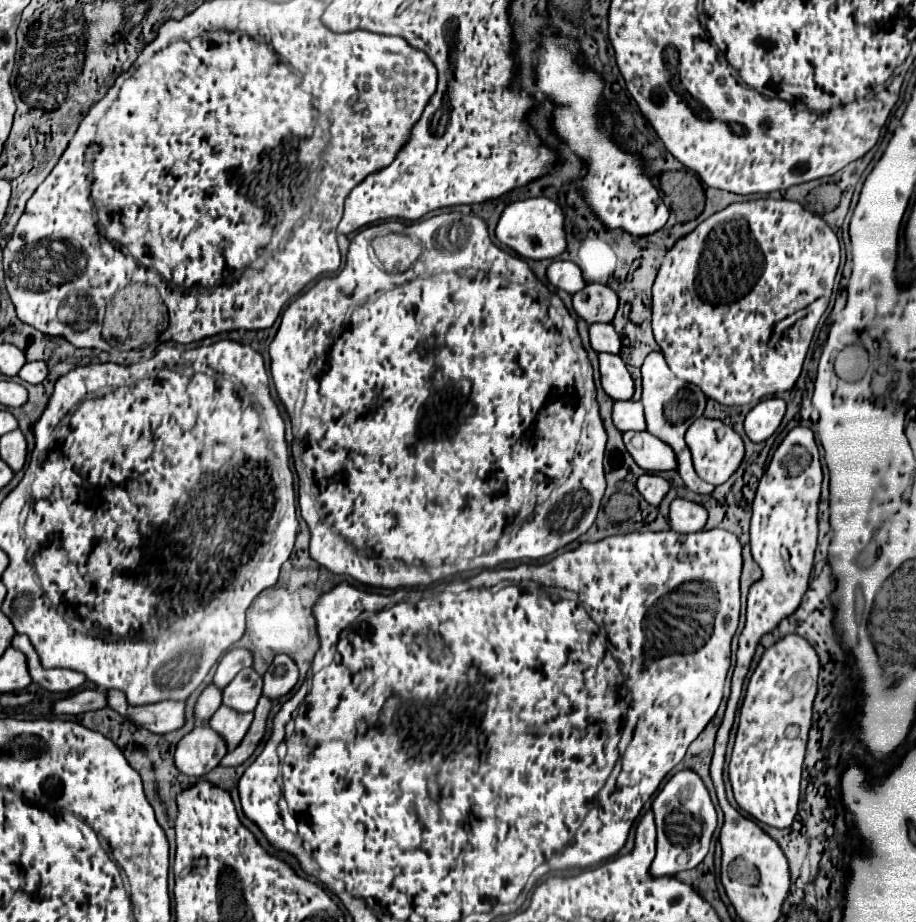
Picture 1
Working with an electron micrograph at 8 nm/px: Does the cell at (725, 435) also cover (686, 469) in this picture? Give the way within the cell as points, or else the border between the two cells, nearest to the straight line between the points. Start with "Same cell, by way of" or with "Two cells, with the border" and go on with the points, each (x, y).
Two cells, with the border (704, 417), (692, 421), (684, 439), (691, 451), (696, 473), (705, 482), (714, 484), (716, 487)

